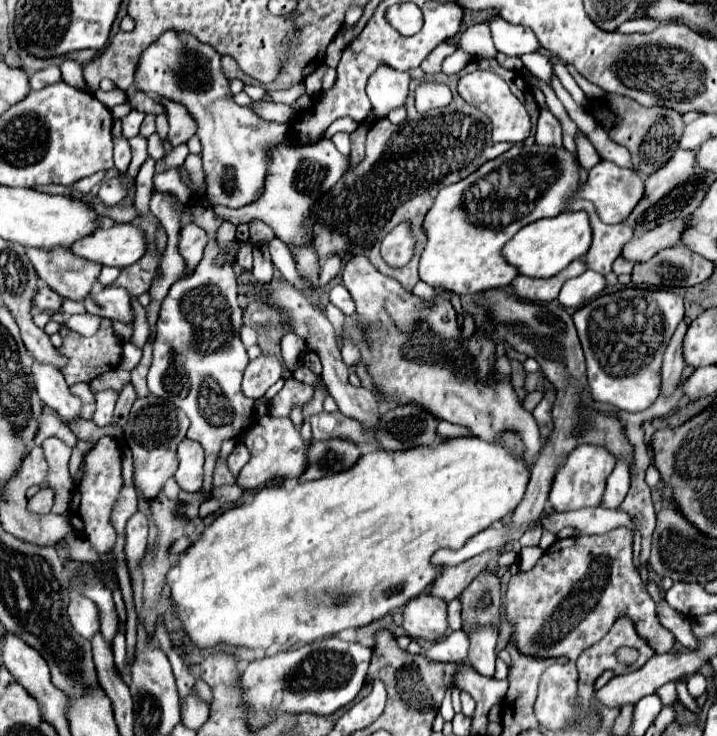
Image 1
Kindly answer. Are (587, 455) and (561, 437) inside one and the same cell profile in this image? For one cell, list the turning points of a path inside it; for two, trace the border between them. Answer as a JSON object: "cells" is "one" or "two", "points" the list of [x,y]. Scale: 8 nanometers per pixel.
{"cells":"two","points":[[548,495],[557,472],[561,471],[561,468],[564,467],[564,463],[566,463],[572,449],[582,445],[599,445],[606,448],[618,459]]}

